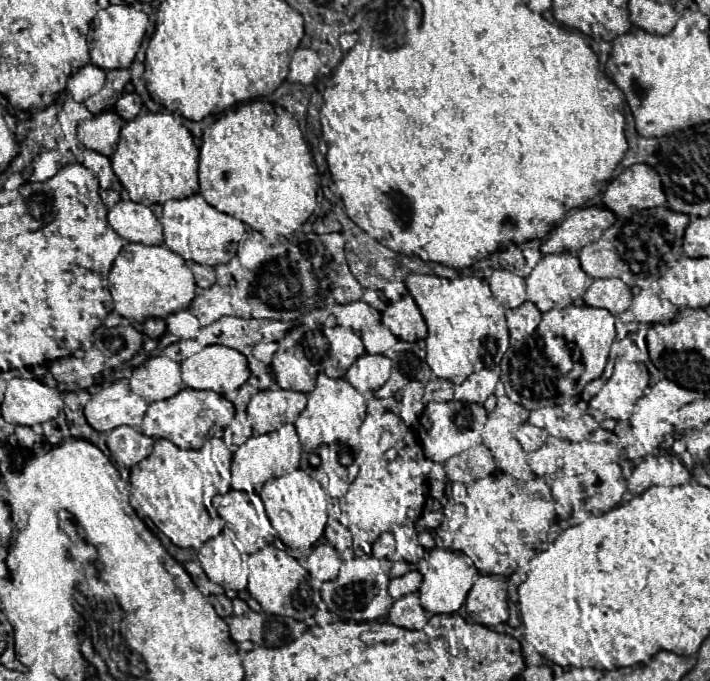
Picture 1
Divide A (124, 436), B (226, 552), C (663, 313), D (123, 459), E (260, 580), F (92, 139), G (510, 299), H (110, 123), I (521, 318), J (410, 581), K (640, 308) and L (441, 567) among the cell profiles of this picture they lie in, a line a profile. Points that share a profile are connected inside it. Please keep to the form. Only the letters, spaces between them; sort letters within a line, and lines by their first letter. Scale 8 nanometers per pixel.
A D
B
C K
E
F H
G
I
J
L

